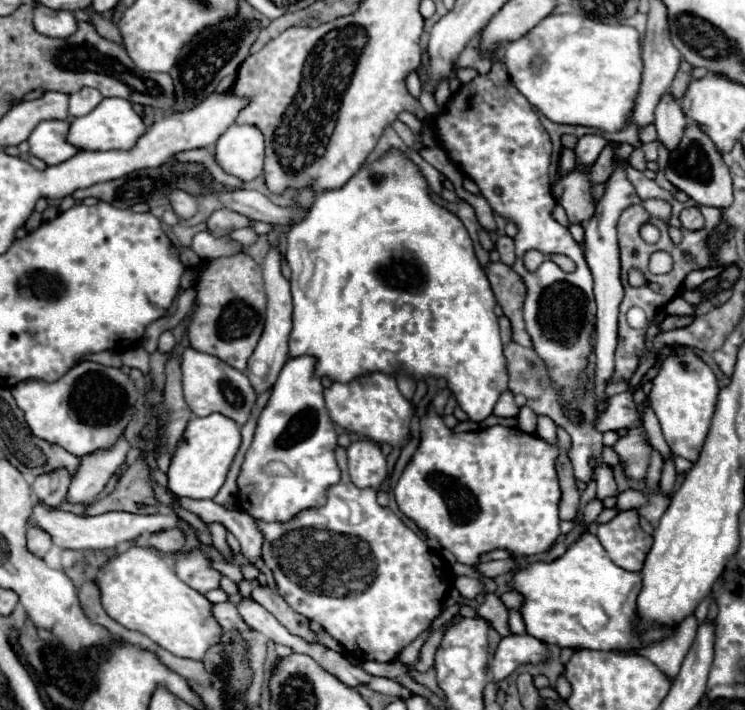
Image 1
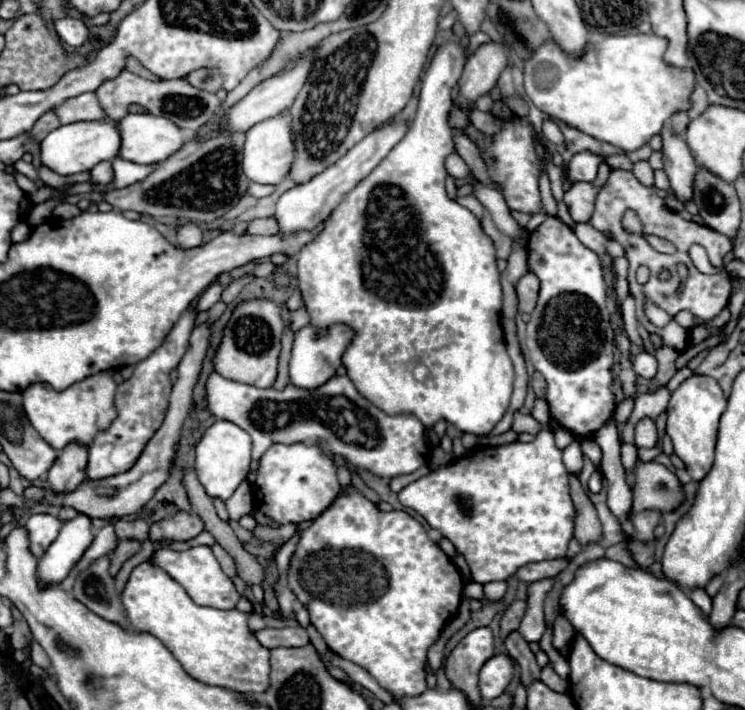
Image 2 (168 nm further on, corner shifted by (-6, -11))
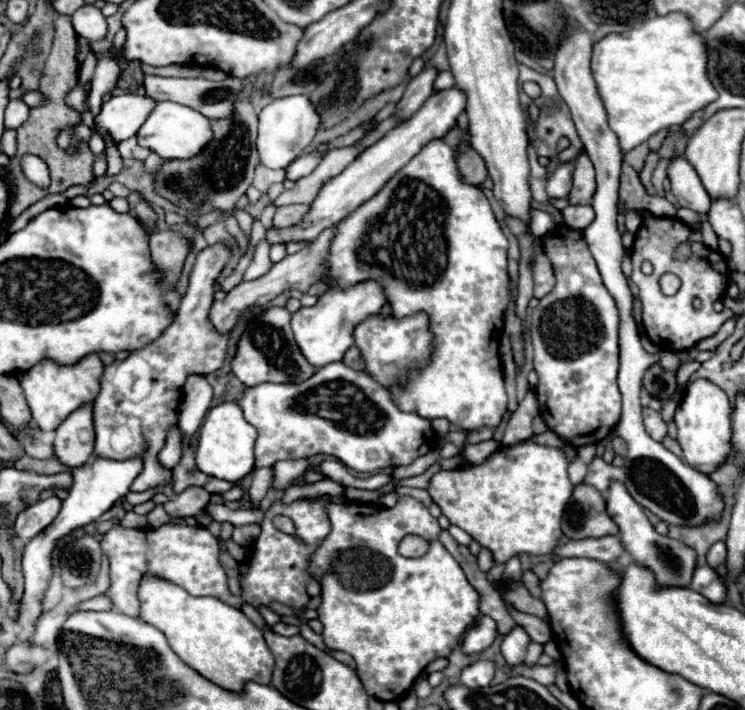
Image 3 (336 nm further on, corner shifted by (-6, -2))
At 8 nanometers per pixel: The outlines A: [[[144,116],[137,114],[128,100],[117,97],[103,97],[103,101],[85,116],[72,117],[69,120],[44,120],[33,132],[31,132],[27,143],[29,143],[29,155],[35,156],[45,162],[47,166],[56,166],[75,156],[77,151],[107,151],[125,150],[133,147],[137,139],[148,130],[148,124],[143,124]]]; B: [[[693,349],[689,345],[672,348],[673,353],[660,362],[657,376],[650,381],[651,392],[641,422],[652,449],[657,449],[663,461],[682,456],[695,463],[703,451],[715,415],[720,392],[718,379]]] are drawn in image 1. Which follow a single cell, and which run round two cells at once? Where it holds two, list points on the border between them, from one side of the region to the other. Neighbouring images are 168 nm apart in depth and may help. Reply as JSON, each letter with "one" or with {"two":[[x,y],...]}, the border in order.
{"A":{"two":[[69,120],[65,131],[65,140],[78,150]]},"B":{"two":[[647,401],[658,421],[662,436],[674,456]]}}

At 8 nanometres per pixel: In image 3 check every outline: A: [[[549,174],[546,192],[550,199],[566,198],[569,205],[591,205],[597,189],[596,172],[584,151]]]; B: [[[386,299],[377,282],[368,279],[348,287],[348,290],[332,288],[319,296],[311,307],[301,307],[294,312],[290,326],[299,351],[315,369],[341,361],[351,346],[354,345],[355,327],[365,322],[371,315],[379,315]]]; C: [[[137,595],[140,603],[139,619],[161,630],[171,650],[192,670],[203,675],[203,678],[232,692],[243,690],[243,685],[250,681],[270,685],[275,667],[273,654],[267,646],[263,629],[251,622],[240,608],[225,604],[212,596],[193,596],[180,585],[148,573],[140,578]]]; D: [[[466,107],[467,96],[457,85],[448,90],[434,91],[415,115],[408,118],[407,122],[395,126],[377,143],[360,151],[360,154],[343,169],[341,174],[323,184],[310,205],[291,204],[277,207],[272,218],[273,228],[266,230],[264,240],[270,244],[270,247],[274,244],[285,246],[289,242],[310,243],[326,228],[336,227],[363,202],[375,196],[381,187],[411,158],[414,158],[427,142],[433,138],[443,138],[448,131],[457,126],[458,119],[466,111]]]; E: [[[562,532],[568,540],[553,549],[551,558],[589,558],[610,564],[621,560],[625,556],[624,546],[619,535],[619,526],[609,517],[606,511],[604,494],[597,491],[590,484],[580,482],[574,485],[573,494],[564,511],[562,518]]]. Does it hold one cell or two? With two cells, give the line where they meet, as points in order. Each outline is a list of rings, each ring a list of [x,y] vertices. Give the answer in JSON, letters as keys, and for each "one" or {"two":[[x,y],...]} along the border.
{"A":{"two":[[576,159],[571,176],[571,186],[566,197]]},"B":"one","C":"one","D":{"two":[[310,205],[296,223],[284,227],[273,227]]},"E":{"two":[[617,535],[610,534],[600,537],[569,539]]}}

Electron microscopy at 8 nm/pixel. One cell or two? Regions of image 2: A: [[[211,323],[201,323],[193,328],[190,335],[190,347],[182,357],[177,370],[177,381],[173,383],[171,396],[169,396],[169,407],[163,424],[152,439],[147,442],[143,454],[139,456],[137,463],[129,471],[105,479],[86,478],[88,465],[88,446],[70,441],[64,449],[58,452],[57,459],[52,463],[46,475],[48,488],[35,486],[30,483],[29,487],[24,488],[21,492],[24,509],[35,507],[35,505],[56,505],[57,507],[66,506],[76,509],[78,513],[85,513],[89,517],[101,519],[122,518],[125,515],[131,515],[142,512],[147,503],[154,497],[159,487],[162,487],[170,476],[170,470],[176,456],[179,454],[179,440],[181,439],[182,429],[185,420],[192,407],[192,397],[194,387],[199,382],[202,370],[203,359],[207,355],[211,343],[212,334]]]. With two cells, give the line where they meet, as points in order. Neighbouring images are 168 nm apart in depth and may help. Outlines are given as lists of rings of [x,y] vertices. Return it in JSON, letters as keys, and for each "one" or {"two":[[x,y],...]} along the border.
{"A":{"two":[[86,478],[71,490],[55,491],[48,487]]}}

